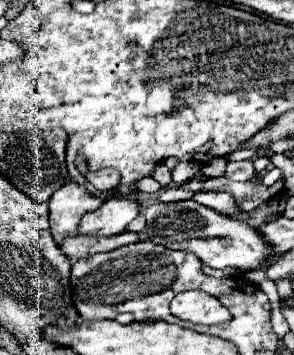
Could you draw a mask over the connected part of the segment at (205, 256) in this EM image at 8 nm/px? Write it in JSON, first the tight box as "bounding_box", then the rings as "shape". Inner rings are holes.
{"bounding_box":[145,200,269,268],"shape":[[[193,200],[153,204],[145,208],[147,236],[153,244],[161,244],[171,250],[193,252],[205,266],[211,268],[261,268],[269,262],[269,244],[255,228],[249,228],[243,220],[233,220],[215,210],[209,210]]]}

